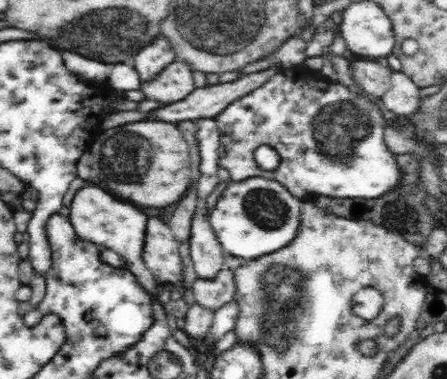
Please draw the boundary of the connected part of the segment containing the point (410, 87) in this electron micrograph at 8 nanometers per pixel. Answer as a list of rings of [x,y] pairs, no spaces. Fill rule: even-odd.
[[[392,72],[390,89],[381,96],[383,107],[400,115],[419,115],[420,88],[404,72]]]

